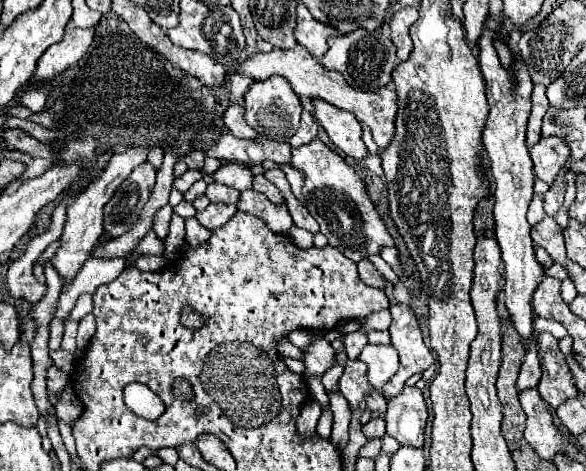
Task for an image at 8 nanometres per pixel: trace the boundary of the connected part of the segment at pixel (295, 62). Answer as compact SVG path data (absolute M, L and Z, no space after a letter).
M295 47L291 51L283 51L283 49L273 49L269 53L255 53L251 57L247 57L245 61L239 61L235 65L235 73L243 75L243 77L251 77L253 81L265 81L273 75L281 75L289 81L289 85L293 87L293 91L297 95L303 97L321 97L327 103L343 109L343 111L351 111L357 121L361 125L367 125L373 133L373 141L379 145L379 149L385 149L395 133L395 113L397 113L397 95L395 91L383 87L375 93L365 93L365 91L357 91L351 85L345 83L345 79L341 77L341 73L335 71L325 71L325 67L319 65L317 59L313 59L313 55L309 55L309 51L305 51L305 47Z

